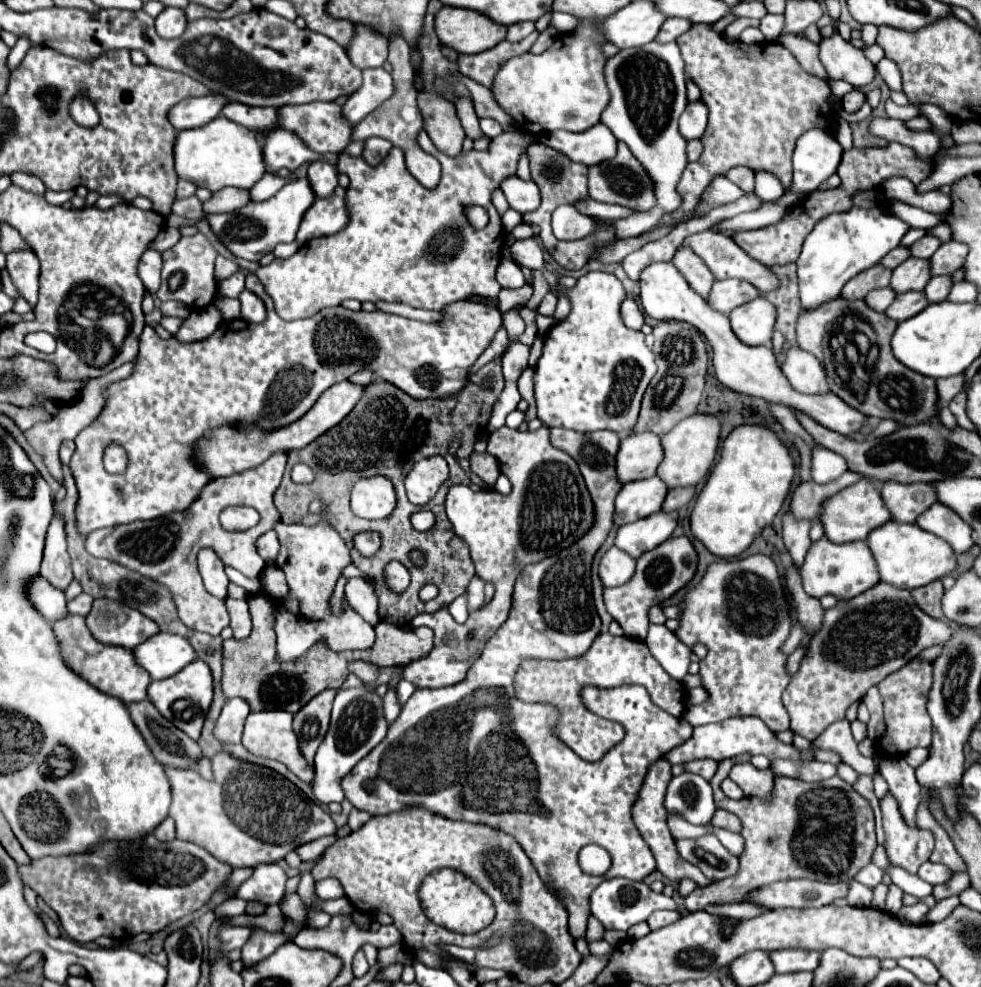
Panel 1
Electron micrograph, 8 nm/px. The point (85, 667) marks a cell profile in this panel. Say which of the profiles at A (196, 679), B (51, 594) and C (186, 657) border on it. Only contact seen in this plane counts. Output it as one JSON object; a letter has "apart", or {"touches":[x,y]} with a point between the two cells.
{"A":{"touches":[146,689]},"B":{"touches":[60,619]},"C":{"touches":[141,665]}}

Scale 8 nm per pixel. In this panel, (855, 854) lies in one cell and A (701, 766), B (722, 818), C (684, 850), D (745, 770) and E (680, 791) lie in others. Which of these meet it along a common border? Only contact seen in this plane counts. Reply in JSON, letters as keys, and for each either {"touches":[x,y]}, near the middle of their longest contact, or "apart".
{"A":{"touches":[715,771]},"B":{"touches":[734,814]},"C":{"touches":[729,876]},"D":{"touches":[762,797]},"E":{"touches":[712,794]}}

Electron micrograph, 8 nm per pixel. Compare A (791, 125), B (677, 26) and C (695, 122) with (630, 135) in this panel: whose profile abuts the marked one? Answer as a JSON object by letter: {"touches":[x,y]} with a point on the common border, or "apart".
{"A":{"touches":[677,193]},"B":{"touches":[664,42]},"C":{"touches":[678,123]}}

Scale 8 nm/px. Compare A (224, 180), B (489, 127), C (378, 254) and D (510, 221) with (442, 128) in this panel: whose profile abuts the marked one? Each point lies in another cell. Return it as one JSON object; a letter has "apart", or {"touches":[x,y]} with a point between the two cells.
{"A":"apart","B":"apart","C":{"touches":[437,148]},"D":"apart"}

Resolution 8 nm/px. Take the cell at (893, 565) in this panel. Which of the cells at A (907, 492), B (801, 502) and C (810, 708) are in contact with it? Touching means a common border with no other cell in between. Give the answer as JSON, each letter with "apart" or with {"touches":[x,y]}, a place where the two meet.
{"A":{"touches":[903,522]},"B":"apart","C":{"touches":[895,585]}}

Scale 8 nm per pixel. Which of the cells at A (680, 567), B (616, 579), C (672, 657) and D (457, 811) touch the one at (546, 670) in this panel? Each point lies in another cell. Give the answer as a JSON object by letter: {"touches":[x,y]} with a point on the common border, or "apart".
{"A":{"touches":[633,638]},"B":"apart","C":{"touches":[659,662]},"D":{"touches":[584,705]}}

